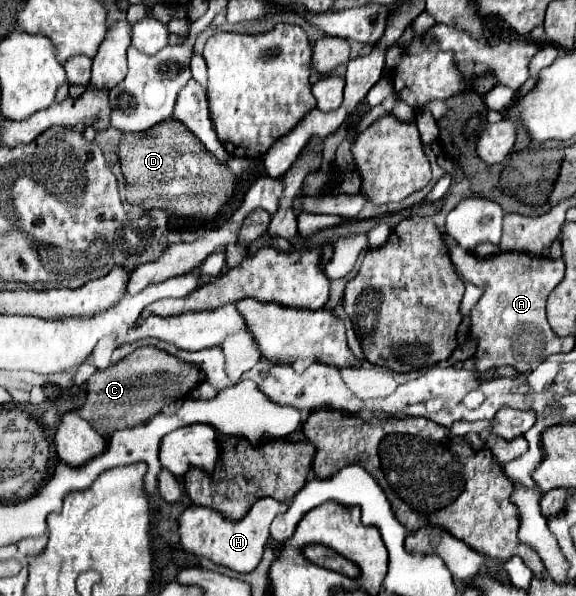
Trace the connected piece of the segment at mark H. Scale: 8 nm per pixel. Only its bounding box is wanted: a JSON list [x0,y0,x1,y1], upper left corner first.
[179,497,289,573]

